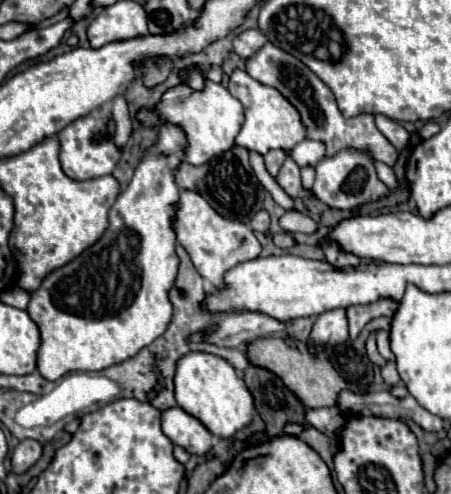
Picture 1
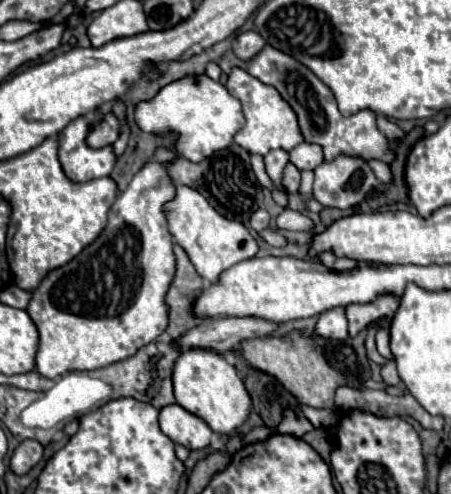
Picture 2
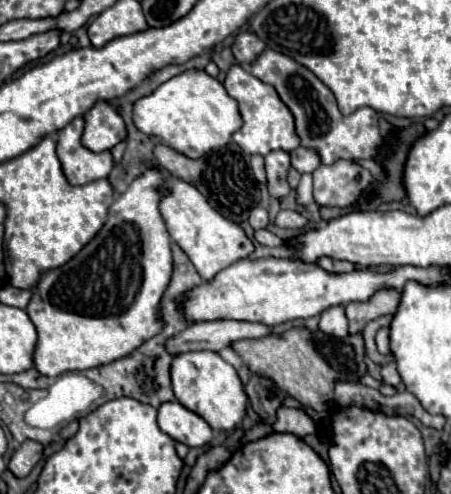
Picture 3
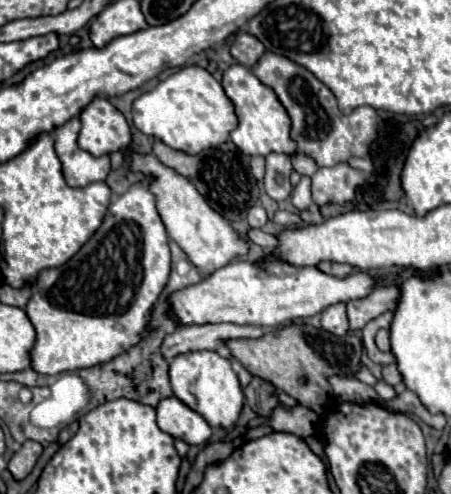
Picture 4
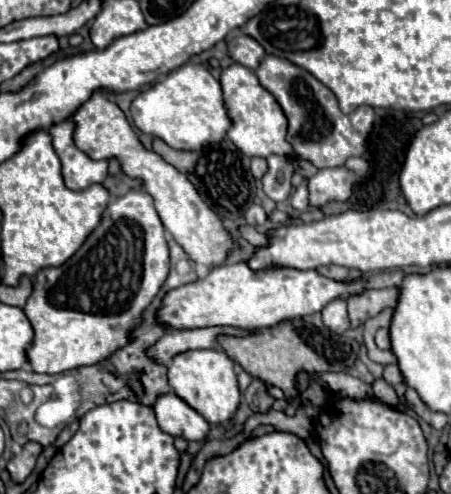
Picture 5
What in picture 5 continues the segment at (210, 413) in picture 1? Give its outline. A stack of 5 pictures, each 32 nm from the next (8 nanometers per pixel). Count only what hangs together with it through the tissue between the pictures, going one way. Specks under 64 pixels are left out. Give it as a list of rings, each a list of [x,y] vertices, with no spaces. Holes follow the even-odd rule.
[[[216,348],[176,354],[168,366],[168,382],[172,392],[178,394],[198,414],[202,414],[208,424],[228,422],[240,404],[240,390],[236,382],[234,362]]]

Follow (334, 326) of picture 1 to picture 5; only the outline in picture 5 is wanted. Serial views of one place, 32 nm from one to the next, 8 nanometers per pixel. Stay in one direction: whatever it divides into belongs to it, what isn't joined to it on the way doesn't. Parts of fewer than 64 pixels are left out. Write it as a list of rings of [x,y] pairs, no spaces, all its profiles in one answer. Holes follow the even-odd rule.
[[[332,300],[332,304],[326,304],[322,310],[322,322],[326,328],[330,328],[336,334],[342,334],[350,328],[350,318],[346,314],[346,302],[344,300]]]

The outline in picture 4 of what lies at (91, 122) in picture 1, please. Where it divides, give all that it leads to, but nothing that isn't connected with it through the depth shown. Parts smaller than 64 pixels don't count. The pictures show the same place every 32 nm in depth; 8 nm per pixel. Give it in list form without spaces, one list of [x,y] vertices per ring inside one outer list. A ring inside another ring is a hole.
[[[76,118],[68,120],[60,128],[54,130],[56,154],[62,162],[62,174],[70,188],[84,188],[92,182],[106,180],[110,172],[110,158],[94,158],[88,152],[76,146],[76,136],[80,130],[80,122]]]

